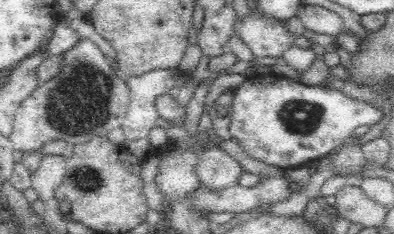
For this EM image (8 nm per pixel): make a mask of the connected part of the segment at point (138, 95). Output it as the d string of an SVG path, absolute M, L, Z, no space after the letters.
M178 68L152 70L142 76L128 78L130 104L122 130L128 142L150 140L150 130L156 126L160 114L156 110L156 98L168 94L182 78Z

